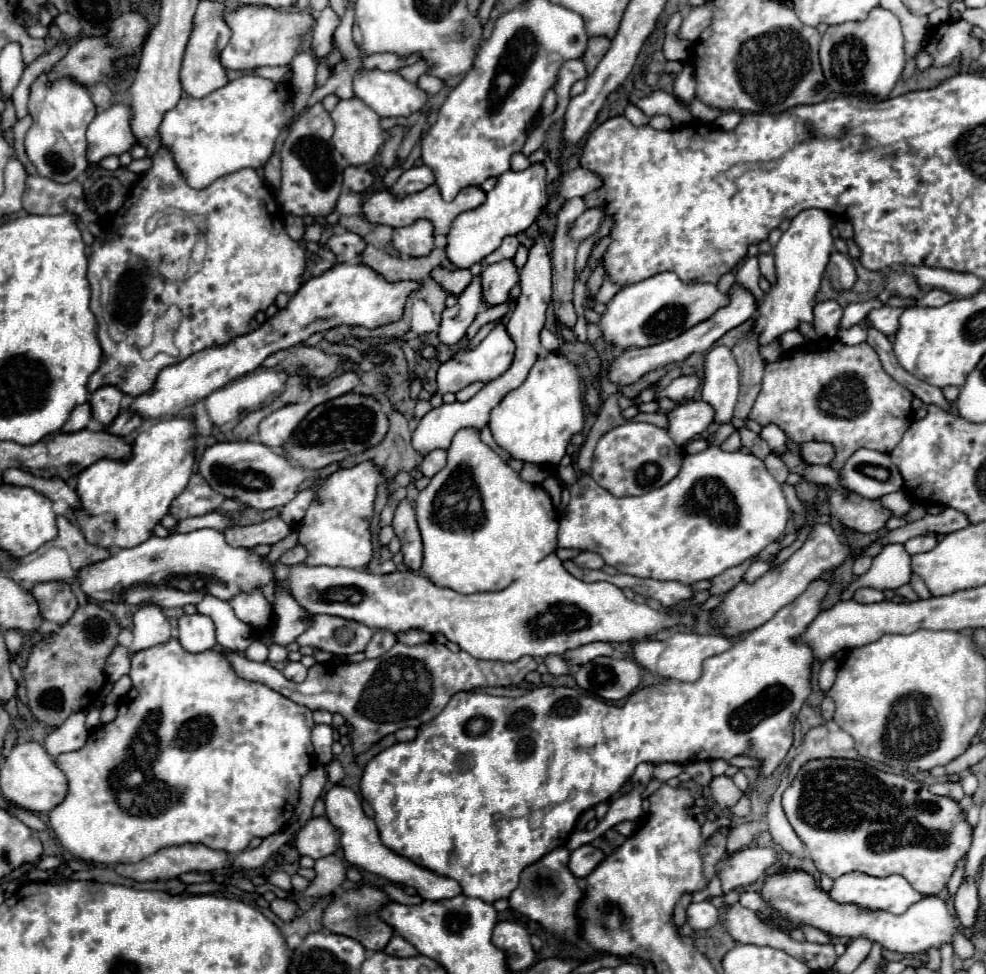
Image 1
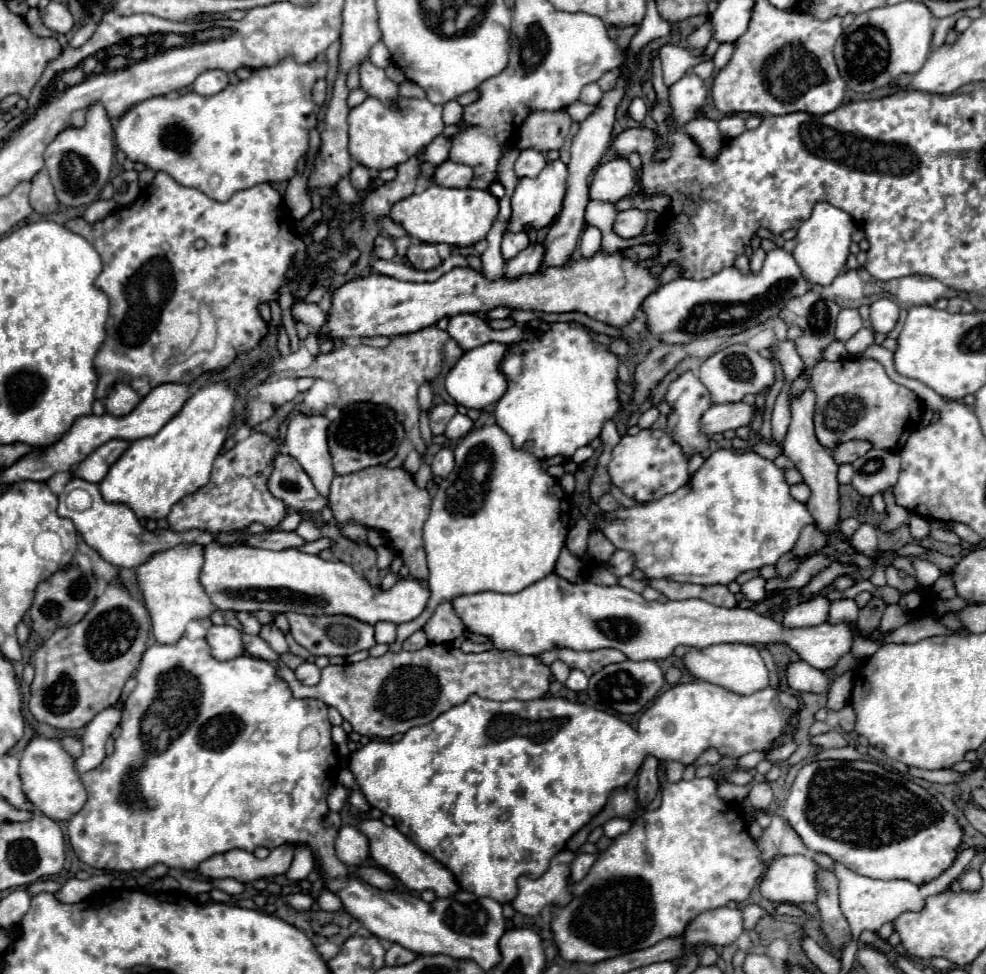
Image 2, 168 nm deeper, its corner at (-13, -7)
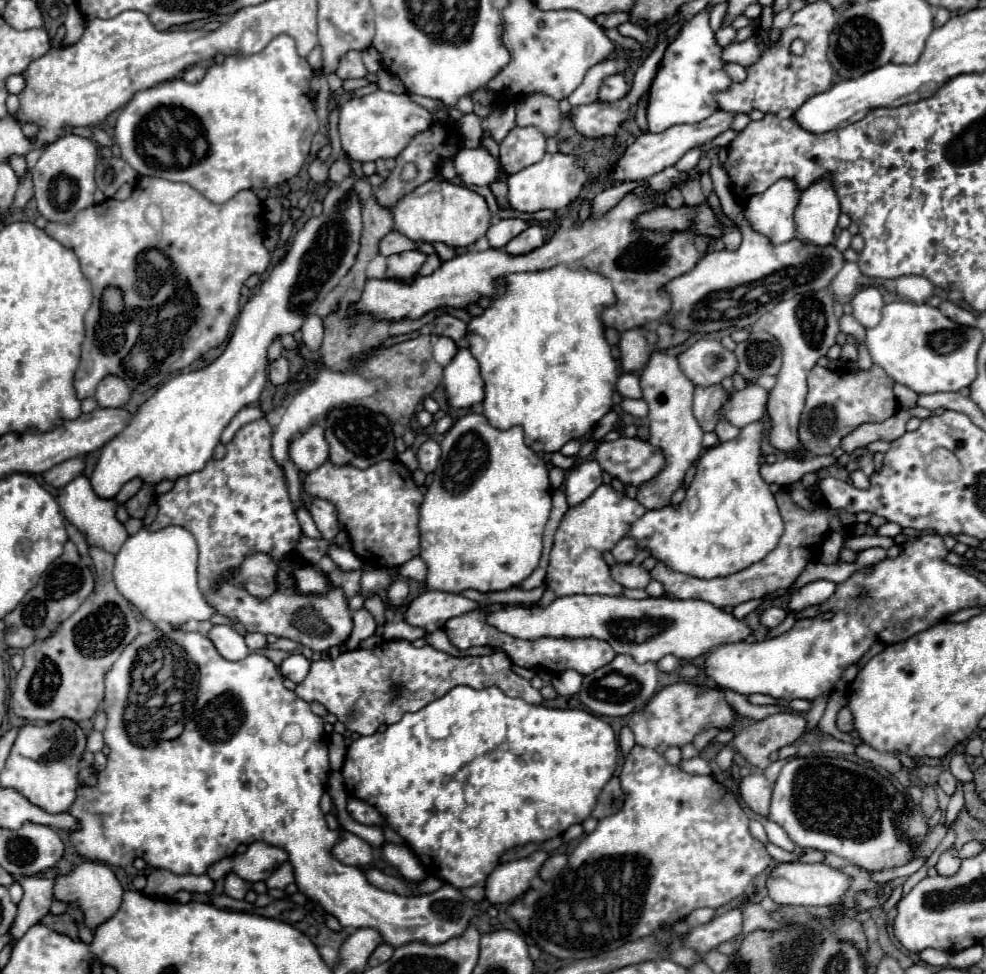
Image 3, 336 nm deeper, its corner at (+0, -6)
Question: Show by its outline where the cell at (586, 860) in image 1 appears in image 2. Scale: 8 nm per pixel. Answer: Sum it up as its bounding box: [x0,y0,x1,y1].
[568,853,596,883]

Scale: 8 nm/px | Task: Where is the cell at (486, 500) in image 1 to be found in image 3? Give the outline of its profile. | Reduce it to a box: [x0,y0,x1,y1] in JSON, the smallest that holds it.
[419,414,551,594]

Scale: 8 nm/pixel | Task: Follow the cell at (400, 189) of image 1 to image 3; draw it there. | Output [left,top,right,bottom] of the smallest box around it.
[453,148,499,186]

